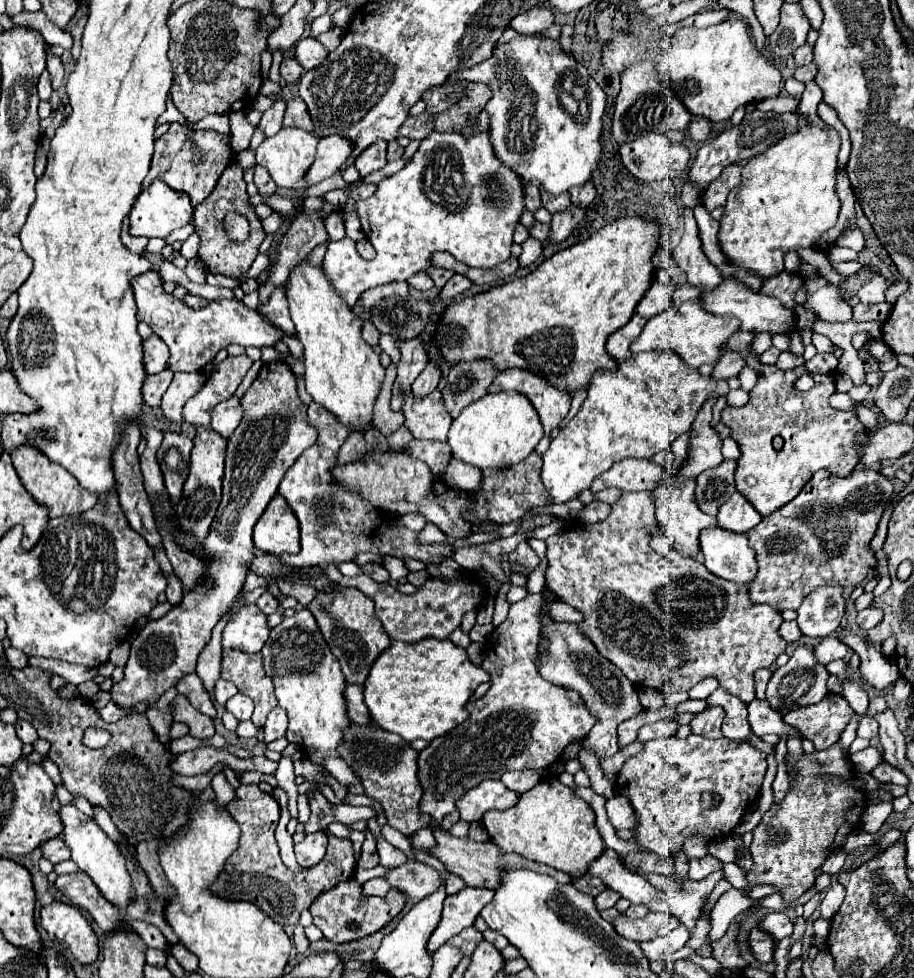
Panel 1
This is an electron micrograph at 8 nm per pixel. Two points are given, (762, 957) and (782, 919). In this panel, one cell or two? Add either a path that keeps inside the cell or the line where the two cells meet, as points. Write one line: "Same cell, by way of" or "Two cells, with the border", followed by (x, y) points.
Two cells, with the border (758, 929), (759, 931), (766, 932), (767, 935), (770, 935), (771, 941), (776, 945)

